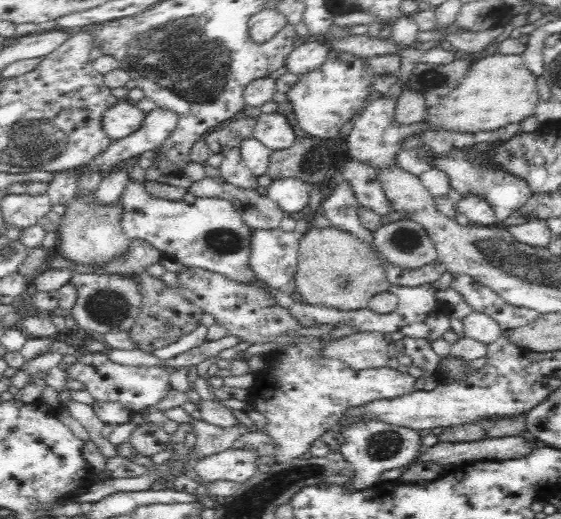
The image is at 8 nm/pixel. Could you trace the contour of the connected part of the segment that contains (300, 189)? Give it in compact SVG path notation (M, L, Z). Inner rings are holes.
M285 177L273 180L266 188L267 194L277 206L285 212L301 211L308 207L309 194L314 185L303 182L301 178Z

